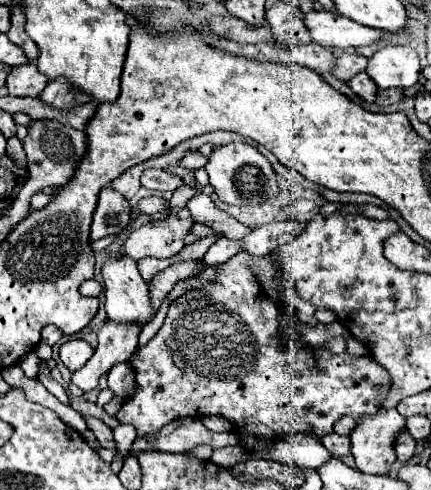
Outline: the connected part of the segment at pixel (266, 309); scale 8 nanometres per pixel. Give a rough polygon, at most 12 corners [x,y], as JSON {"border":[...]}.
{"border":[[238,252],[170,304],[116,414],[138,438],[220,414],[324,436],[382,408],[388,370],[326,352],[286,270]]}

